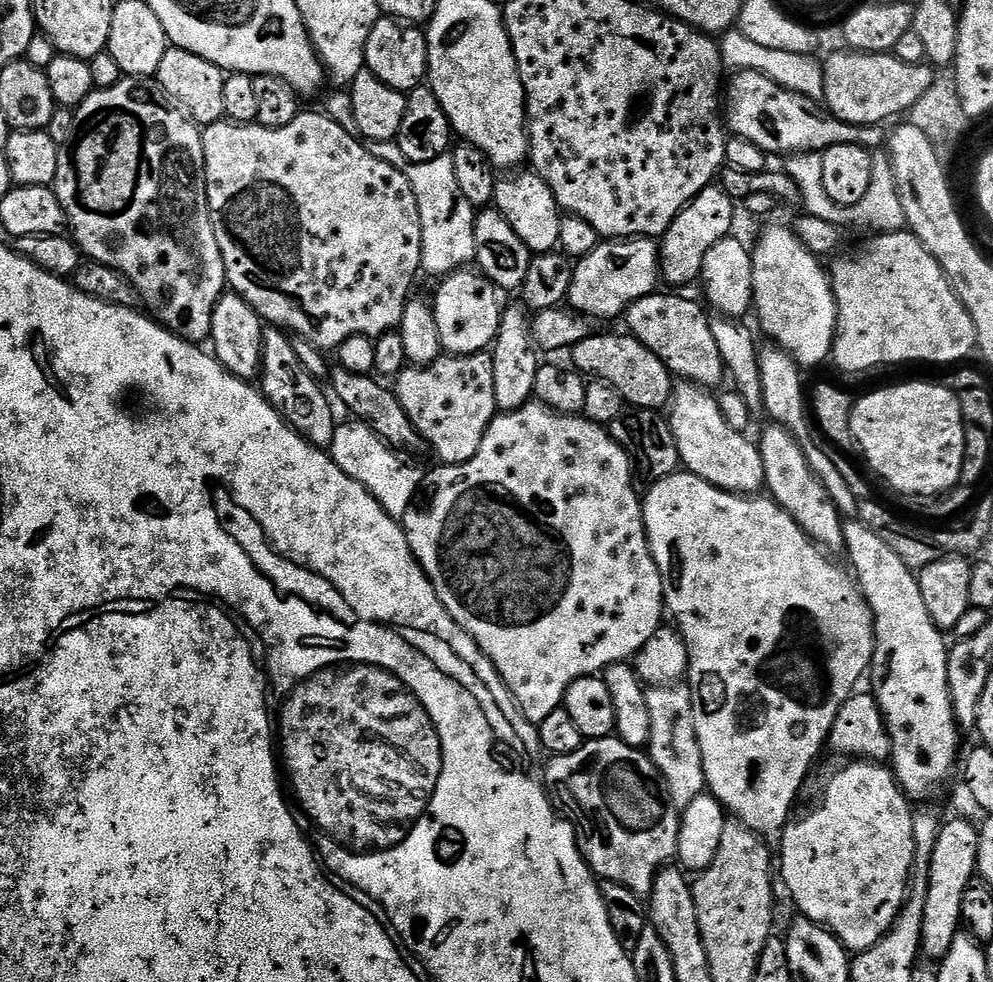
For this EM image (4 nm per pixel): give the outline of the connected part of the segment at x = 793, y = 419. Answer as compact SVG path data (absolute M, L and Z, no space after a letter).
M771 346L772 348L761 347L760 354L760 377L762 378L762 398L764 399L764 411L771 417L775 423L791 432L795 440L803 442L804 453L810 462L810 466L814 470L814 474L822 482L822 486L826 486L826 490L830 494L830 498L834 498L834 506L838 506L841 517L852 518L858 512L858 496L852 493L852 488L848 485L846 477L840 473L840 468L815 444L814 441L808 440L812 436L812 432L808 429L808 420L810 424L810 408L806 403L806 388L804 392L804 380L802 369L796 363L795 358L790 353L785 352L779 346Z

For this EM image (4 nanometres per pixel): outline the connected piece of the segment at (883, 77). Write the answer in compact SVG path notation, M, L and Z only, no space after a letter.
M836 52L823 61L823 103L843 123L881 125L891 116L907 113L933 85L936 72L926 64L908 64L894 54L879 52Z

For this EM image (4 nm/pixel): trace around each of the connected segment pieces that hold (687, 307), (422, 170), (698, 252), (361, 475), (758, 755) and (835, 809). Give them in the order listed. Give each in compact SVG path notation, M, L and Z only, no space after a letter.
M655 292L636 299L625 312L624 322L628 326L627 331L650 349L675 377L707 388L715 388L722 378L725 379L726 369L718 346L715 345L713 331L710 330L709 313L706 314L698 303L684 296Z
M371 142L367 147L374 158L382 158L390 166L399 168L414 190L422 222L421 269L435 278L443 278L471 265L476 258L474 226L478 212L470 202L466 202L466 194L462 194L462 189L458 187L451 155L434 158L434 162L410 162L406 154L396 149L395 143Z
M719 186L704 188L674 218L659 241L660 270L663 283L688 284L699 281L700 271L710 246L733 231L732 219L736 216L737 205L732 196Z
M346 420L337 425L330 455L339 469L359 482L395 520L403 519L422 484L422 472L390 447L368 424Z
M677 470L662 478L651 485L647 492L642 500L644 529L648 535L652 557L662 574L667 615L676 619L675 627L684 640L684 650L688 653L686 683L692 691L694 730L698 734L698 750L702 750L702 770L707 791L719 798L721 806L753 832L779 833L789 823L792 803L795 802L816 755L825 751L834 718L838 718L838 710L846 702L846 698L854 695L858 688L856 683L863 676L865 679L869 671L874 643L872 612L860 593L859 583L854 579L853 573L843 563L835 564L828 557L831 555L801 528L796 519L767 495L727 492L725 488L714 486L687 470Z
M856 758L845 768L840 768L828 780L828 785L824 788L824 797L820 800L820 808L816 808L805 820L789 823L783 829L782 837L784 841L780 844L780 856L778 852L778 876L784 879L784 884L788 887L788 892L792 895L792 900L796 903L796 908L801 917L812 920L816 924L821 924L829 932L833 932L837 938L844 943L849 953L859 954L870 946L874 946L886 933L892 929L892 924L900 909L904 907L904 898L908 895L908 881L912 875L912 859L916 853L916 843L914 842L914 826L912 817L914 815L913 805L910 803L904 791L900 789L900 784L896 781L891 767L880 762L873 762L867 758Z

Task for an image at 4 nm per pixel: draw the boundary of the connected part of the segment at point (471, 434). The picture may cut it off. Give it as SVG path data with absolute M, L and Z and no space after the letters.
M491 351L475 352L469 356L450 356L441 354L434 362L423 366L405 366L394 380L396 400L402 406L410 422L426 438L429 449L444 466L455 466L470 462L482 446L482 438L498 414L494 398L494 362Z

